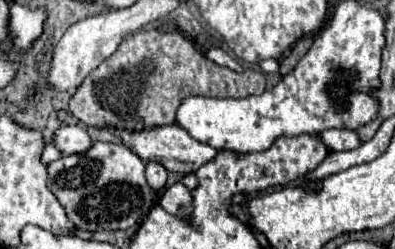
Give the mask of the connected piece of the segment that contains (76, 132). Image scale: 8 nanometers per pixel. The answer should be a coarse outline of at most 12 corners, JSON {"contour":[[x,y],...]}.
{"contour":[[64,124],[54,134],[62,154],[80,154],[92,146],[84,128]]}

